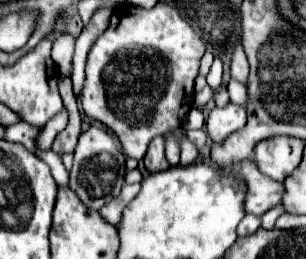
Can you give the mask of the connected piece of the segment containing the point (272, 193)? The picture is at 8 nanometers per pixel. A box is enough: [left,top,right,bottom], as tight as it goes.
[228,159,284,215]

